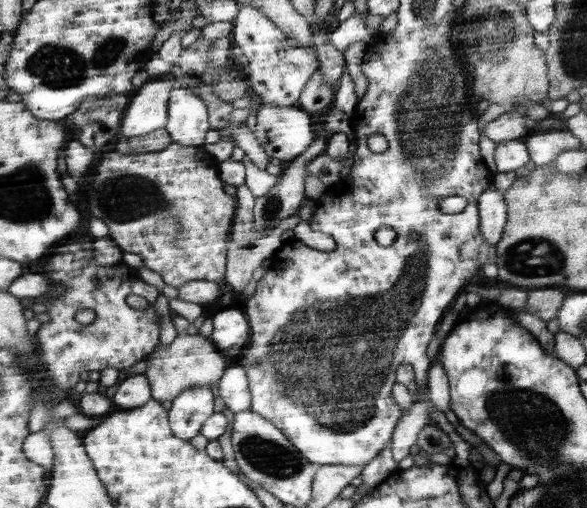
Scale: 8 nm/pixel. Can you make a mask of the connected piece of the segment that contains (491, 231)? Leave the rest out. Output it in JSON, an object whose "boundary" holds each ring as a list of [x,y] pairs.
{"boundary":[[[492,185],[480,197],[479,209],[483,237],[495,246],[502,236],[507,221],[505,193]]]}

